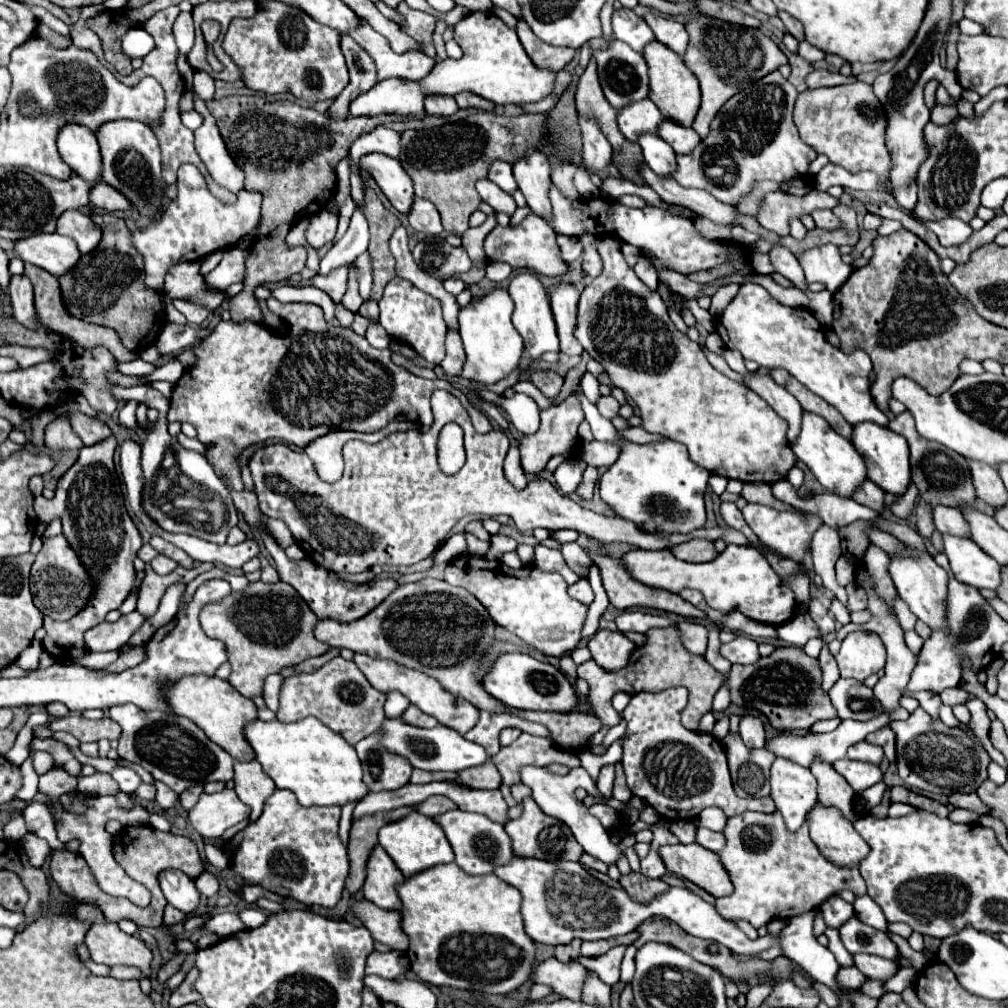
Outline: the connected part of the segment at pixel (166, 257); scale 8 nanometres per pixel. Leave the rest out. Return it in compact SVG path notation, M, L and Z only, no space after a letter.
M183 165L179 169L177 185L179 195L169 203L163 217L155 225L133 233L133 245L145 259L145 283L155 291L163 291L165 271L169 271L173 263L201 259L211 251L233 247L239 237L249 235L259 223L261 193L243 189L239 191L239 203L223 205L209 193L203 175L193 165Z

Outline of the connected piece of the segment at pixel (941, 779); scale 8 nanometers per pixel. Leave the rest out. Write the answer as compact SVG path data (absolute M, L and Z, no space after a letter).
M917 707L907 721L891 721L889 727L897 737L899 777L907 787L937 795L951 795L957 791L977 791L977 787L987 779L987 751L975 749L971 739L961 729L953 729L941 721L933 721L921 707Z

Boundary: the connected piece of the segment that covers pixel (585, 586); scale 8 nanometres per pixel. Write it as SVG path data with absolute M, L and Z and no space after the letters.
M579 579L577 583L569 585L569 595L585 605L591 605L591 601L593 601L593 589L587 579Z

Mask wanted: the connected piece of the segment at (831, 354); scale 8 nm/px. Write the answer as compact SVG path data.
M743 283L735 299L717 319L717 333L729 349L739 351L745 359L769 369L785 369L809 391L833 405L851 425L863 421L875 421L881 427L889 425L885 413L881 413L869 395L871 359L865 351L857 349L849 355L825 341L821 323L809 309L785 307L769 295L757 283Z

